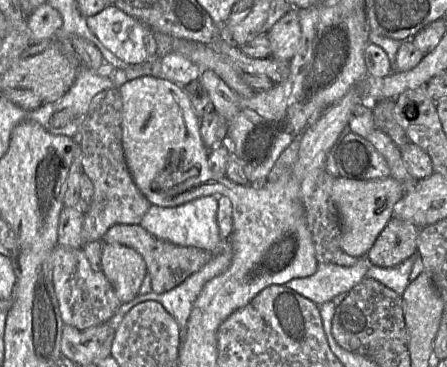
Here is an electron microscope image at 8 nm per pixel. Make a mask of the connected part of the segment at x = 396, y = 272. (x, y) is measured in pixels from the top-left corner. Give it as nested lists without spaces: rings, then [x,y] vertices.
[[[416,251],[409,258],[394,267],[383,268],[372,265],[368,269],[366,276],[379,281],[396,294],[402,296],[407,286],[410,284],[409,276],[418,254],[419,253]]]

